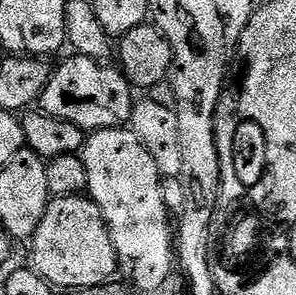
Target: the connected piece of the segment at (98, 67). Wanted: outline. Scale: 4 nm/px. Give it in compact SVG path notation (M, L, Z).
M71 54L68 60L54 65L45 90L38 98L38 107L53 118L61 118L61 122L73 122L73 126L77 126L84 134L110 128L127 128L137 96L125 78L123 69L114 63L107 63L111 62L94 56Z

